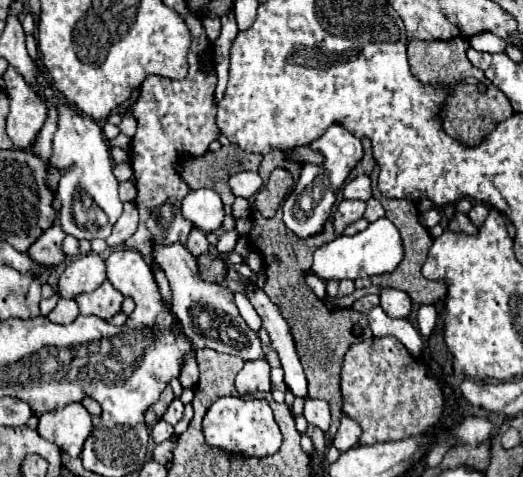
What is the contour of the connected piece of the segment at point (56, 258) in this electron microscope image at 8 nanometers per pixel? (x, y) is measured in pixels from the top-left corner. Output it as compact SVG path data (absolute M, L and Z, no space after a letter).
M58 222L48 228L30 248L28 248L28 256L40 264L47 267L54 267L66 260L66 254L62 252L62 242L64 242L66 234L62 232L62 228L58 226Z

